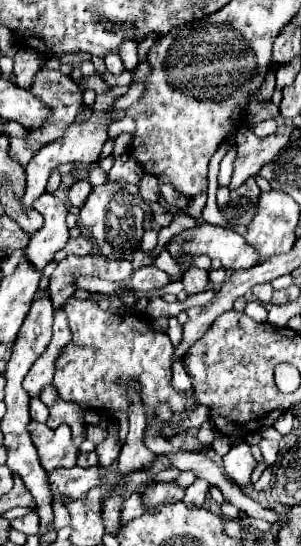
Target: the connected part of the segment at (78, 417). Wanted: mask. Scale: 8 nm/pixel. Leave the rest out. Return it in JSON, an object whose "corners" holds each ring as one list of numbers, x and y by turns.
{"corners":[[48,385,42,395,40,401,48,407,50,417,48,417,48,427,56,429,58,425,66,423,72,429,72,437,76,441,76,449,80,447,80,443,86,439,86,423,84,423,84,409,80,409,76,403,72,401,64,401,58,397,56,389,52,385]]}

